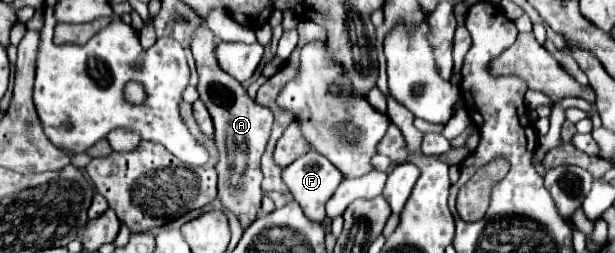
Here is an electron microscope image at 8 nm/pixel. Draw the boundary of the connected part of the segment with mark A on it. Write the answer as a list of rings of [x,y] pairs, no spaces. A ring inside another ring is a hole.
[[[198,26],[190,38],[190,50],[196,60],[198,68],[198,92],[200,100],[206,104],[214,128],[216,128],[216,146],[220,150],[220,160],[216,164],[218,170],[218,196],[222,200],[224,208],[230,208],[234,214],[238,214],[242,226],[250,226],[256,220],[260,200],[262,200],[262,170],[260,170],[260,158],[266,150],[270,130],[274,124],[274,114],[270,108],[258,106],[242,88],[238,80],[234,80],[230,74],[226,74],[218,60],[216,60],[216,46],[218,40],[206,26]]]

